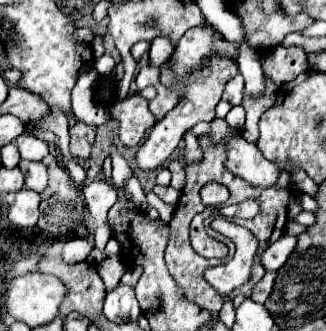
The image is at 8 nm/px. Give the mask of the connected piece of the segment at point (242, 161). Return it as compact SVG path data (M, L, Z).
M216 118L212 122L212 132L210 132L214 142L220 142L228 138L228 160L226 166L236 174L242 176L248 184L260 186L260 188L288 188L290 186L290 174L286 170L280 170L276 164L266 160L262 152L256 148L256 144L246 142L238 130L230 128L224 120Z

